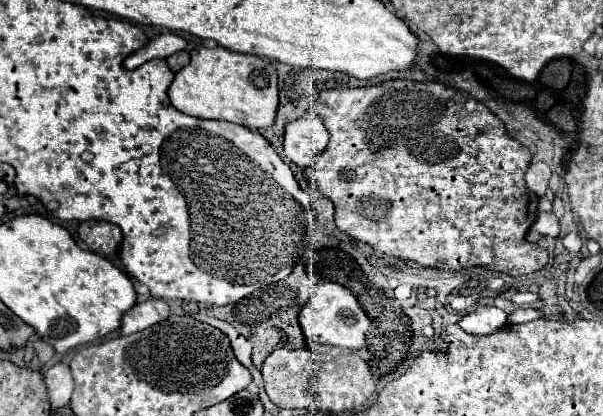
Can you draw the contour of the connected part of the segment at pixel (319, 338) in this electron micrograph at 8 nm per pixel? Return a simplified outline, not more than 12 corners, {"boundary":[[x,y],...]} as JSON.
{"boundary":[[319,282],[299,312],[307,344],[367,346],[357,298]]}

